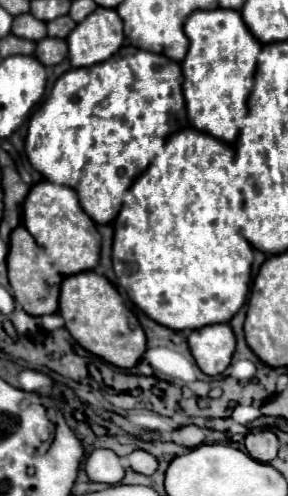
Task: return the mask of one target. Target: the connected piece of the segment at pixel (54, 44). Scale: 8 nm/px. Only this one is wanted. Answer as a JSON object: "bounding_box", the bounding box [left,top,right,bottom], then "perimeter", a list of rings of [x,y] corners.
{"bounding_box":[35,38,67,66],"perimeter":[[[43,38],[41,42],[37,42],[35,58],[43,66],[55,66],[65,56],[67,56],[67,42],[65,40],[59,40],[59,38]]]}

